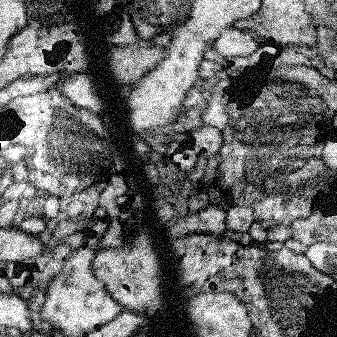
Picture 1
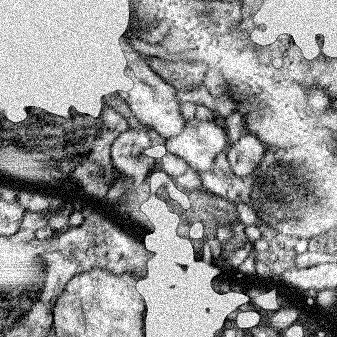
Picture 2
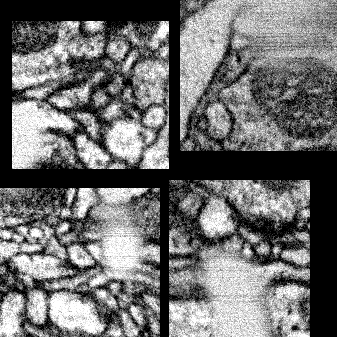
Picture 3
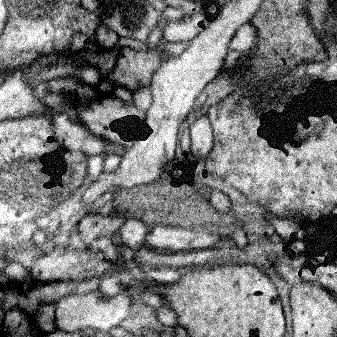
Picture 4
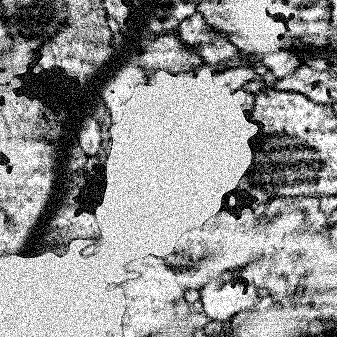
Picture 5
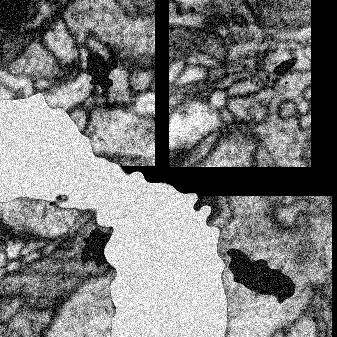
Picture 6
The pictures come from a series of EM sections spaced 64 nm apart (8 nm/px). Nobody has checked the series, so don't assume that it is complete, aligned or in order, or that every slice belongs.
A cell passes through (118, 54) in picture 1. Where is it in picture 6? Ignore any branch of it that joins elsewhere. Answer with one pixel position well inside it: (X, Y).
(35, 61)

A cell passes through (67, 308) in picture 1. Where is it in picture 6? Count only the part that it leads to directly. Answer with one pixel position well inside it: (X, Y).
(191, 123)

